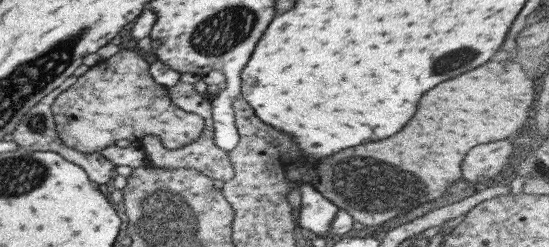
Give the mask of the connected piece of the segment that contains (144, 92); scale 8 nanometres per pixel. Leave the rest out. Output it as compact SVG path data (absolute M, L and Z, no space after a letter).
M125 48L90 66L73 85L60 90L51 110L57 137L82 153L99 152L118 140L135 143L146 135L155 135L167 149L179 149L195 141L204 129L202 118L180 110L169 99L168 88L148 76L144 57Z

